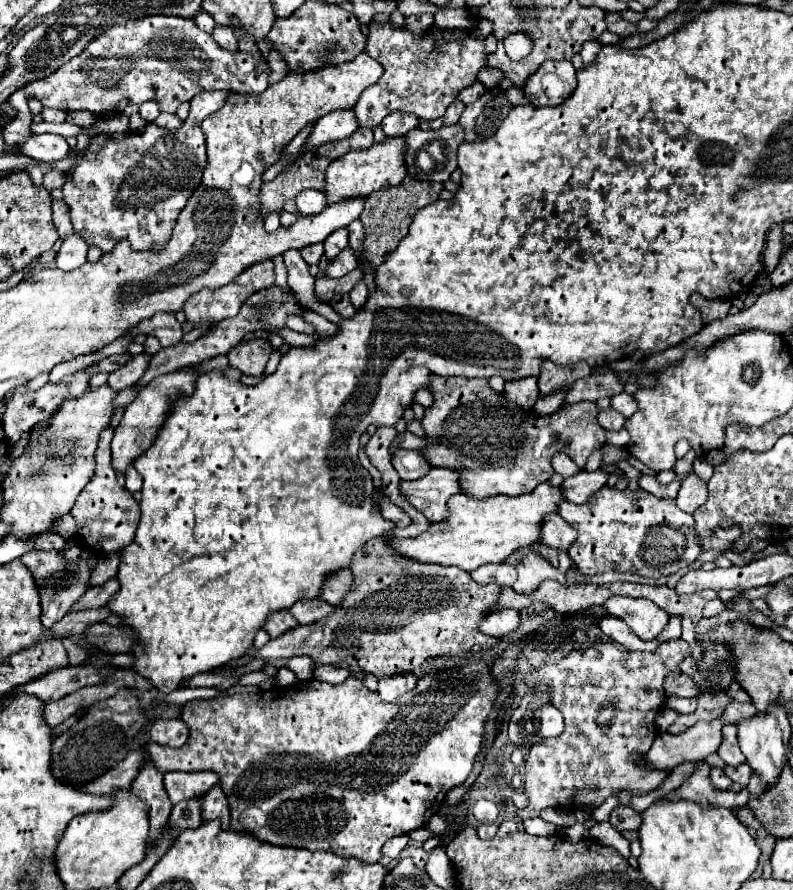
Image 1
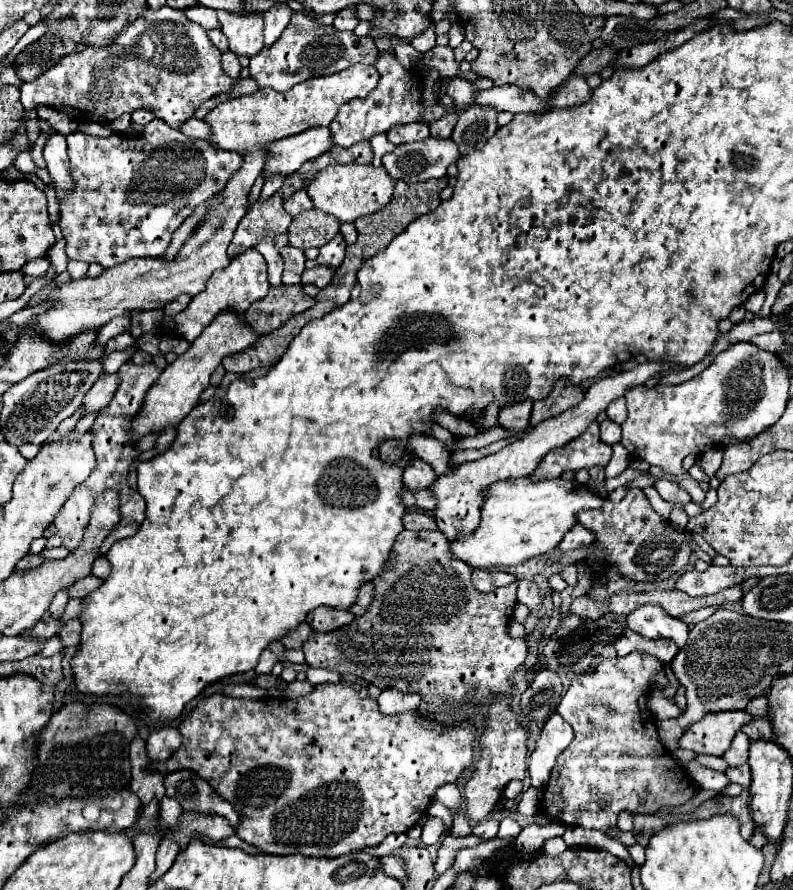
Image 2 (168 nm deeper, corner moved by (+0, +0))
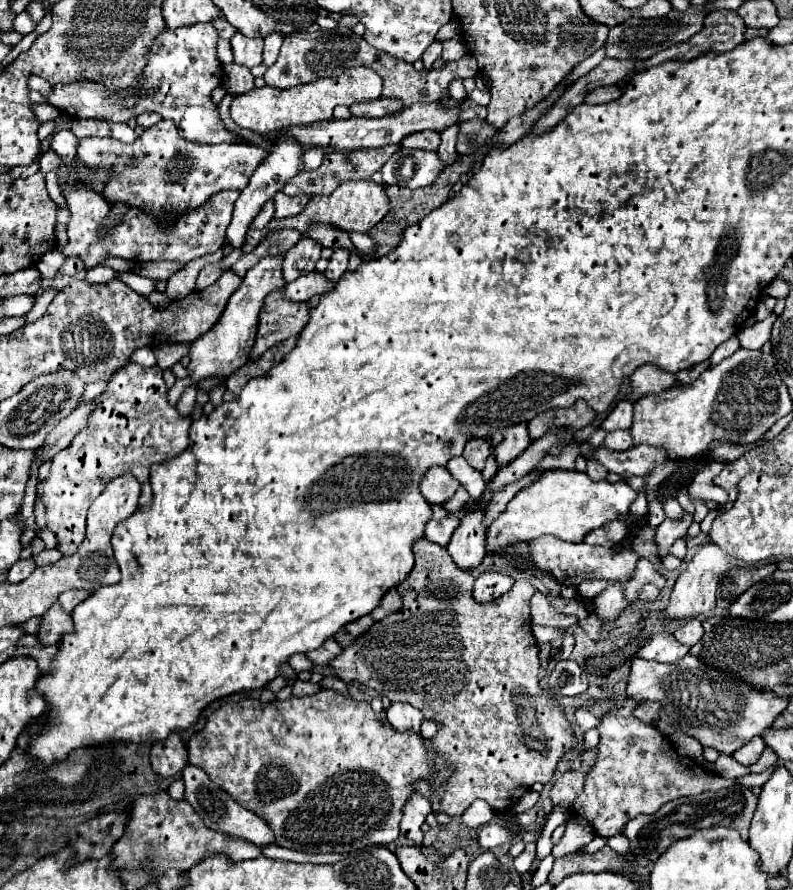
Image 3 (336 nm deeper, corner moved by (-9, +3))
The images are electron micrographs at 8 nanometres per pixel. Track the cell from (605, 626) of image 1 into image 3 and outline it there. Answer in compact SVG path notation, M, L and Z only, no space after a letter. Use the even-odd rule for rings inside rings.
M657 633L657 635L649 637L649 641L635 653L635 657L655 659L655 661L663 661L663 663L677 663L687 653L689 653L689 647L677 643L671 633Z

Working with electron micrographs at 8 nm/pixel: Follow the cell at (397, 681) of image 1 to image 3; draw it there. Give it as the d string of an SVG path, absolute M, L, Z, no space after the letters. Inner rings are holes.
M391 703L391 707L387 709L387 719L389 723L393 723L395 729L399 731L405 731L405 729L411 729L411 731L417 731L419 733L419 727L423 723L423 711L409 705L409 703Z

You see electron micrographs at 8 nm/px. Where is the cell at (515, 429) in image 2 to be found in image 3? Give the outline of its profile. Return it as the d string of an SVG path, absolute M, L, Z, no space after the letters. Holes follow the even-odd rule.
M517 423L513 427L507 427L503 441L493 449L497 465L499 467L507 465L511 459L521 455L521 451L525 451L529 443L531 443L531 439L529 439L529 431L527 431L527 423Z

